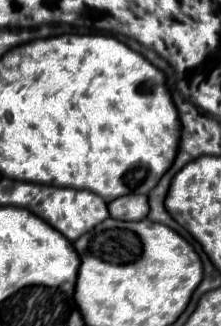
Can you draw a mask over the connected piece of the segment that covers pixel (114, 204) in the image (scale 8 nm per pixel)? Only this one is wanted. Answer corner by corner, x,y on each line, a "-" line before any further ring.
126,195
108,203
110,217
120,221
140,221
146,219
146,195

